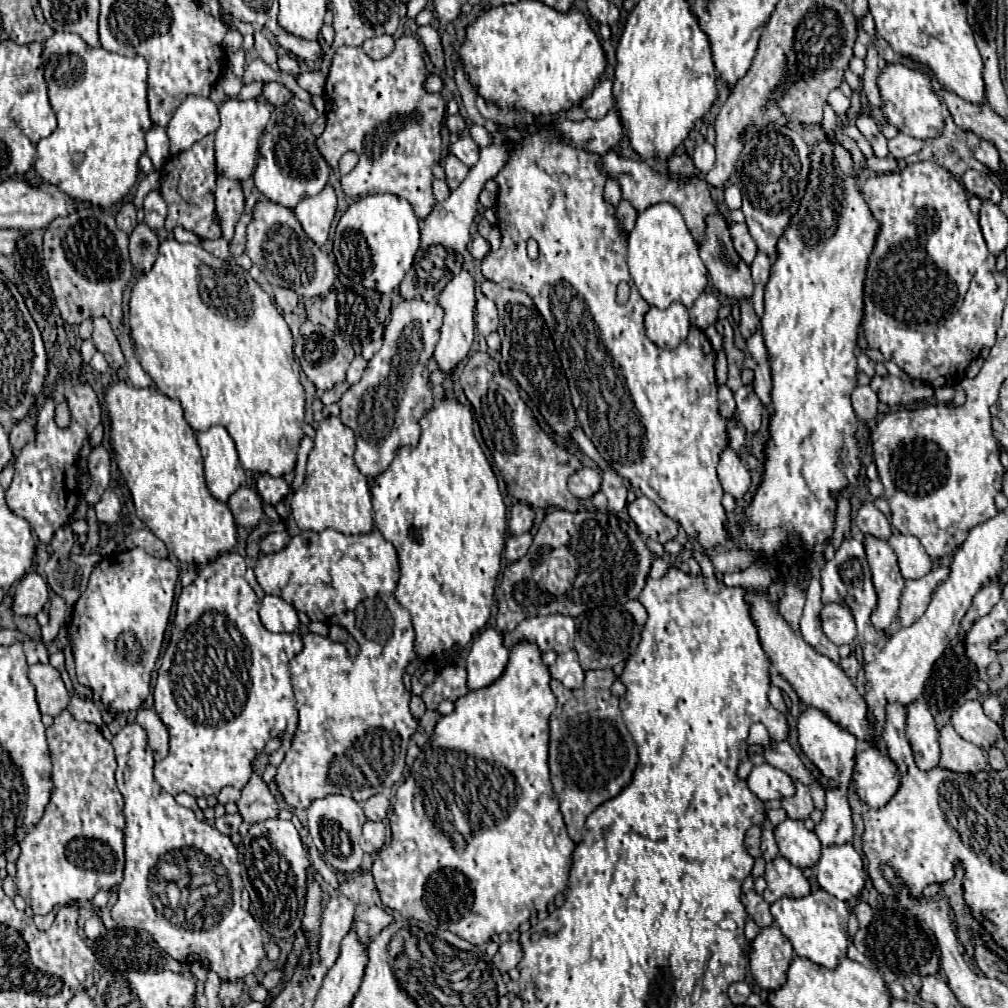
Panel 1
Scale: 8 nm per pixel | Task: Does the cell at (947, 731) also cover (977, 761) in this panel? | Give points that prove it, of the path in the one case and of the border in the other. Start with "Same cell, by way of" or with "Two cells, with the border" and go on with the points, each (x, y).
Same cell, by way of (957, 751)

